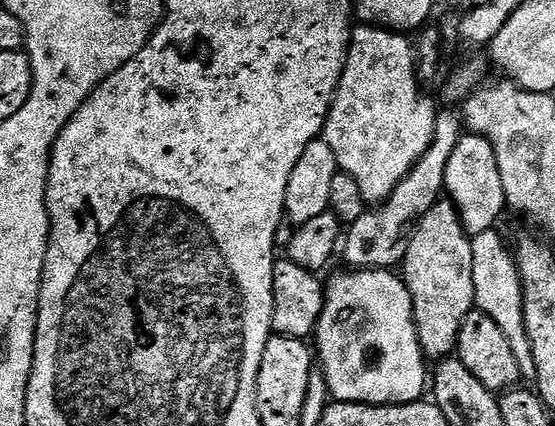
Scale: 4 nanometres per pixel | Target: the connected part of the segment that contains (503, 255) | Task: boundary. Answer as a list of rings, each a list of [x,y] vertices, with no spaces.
[[[496,229],[482,231],[482,234],[472,240],[471,250],[474,251],[474,289],[475,308],[490,315],[501,327],[506,339],[513,348],[519,369],[523,374],[535,374],[533,352],[525,331],[524,291],[521,287],[520,273],[513,252],[508,249]]]

